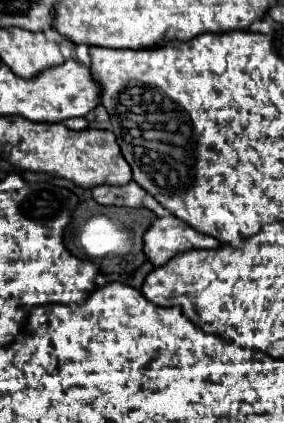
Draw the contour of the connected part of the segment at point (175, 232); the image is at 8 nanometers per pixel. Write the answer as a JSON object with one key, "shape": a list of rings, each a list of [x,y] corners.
{"shape":[[[169,216],[169,218],[157,218],[151,228],[143,236],[145,248],[143,252],[153,262],[153,266],[167,264],[173,256],[193,250],[193,248],[219,248],[221,242],[213,236],[205,236],[195,232],[189,224],[183,220]]]}

